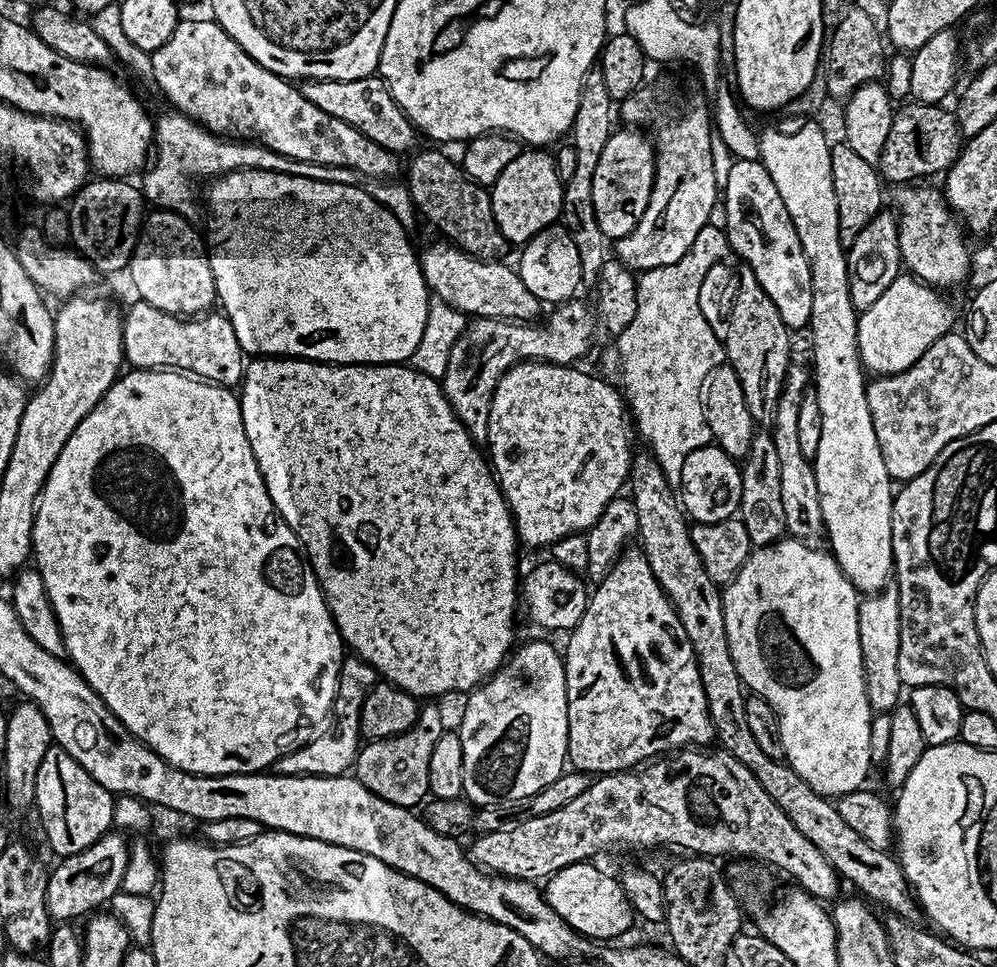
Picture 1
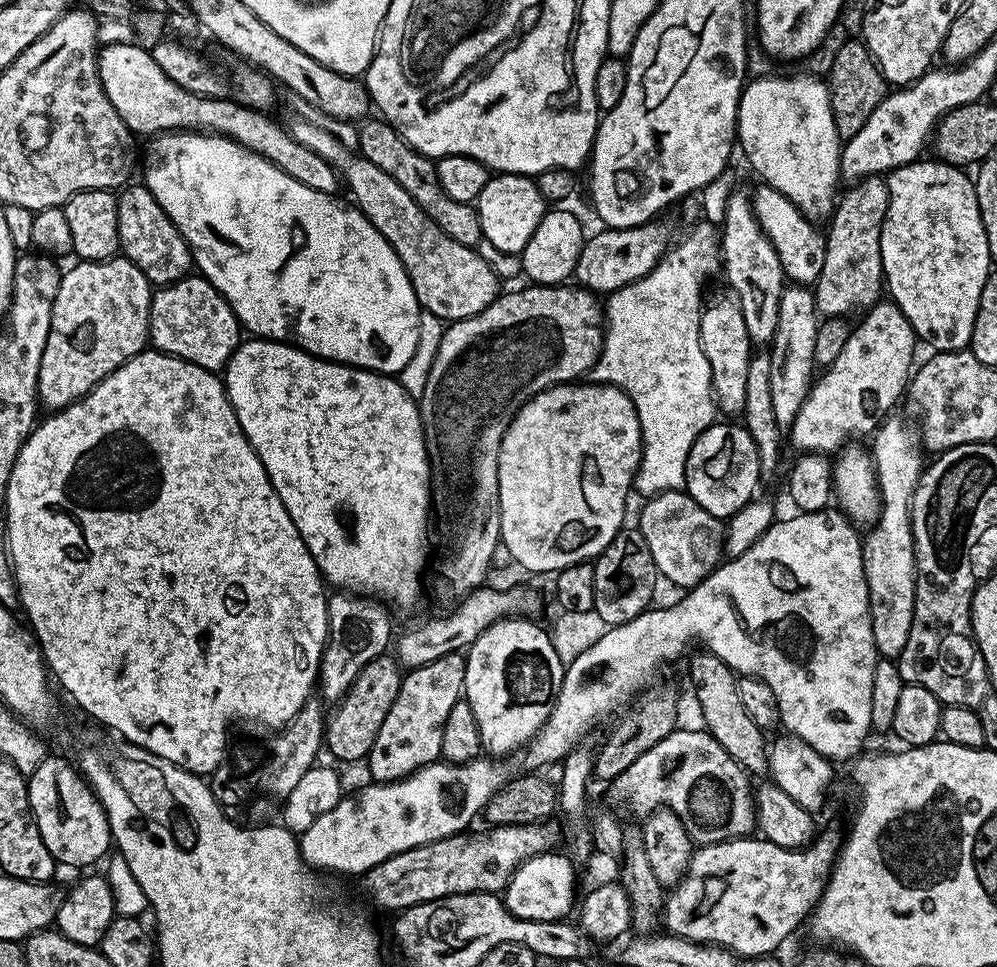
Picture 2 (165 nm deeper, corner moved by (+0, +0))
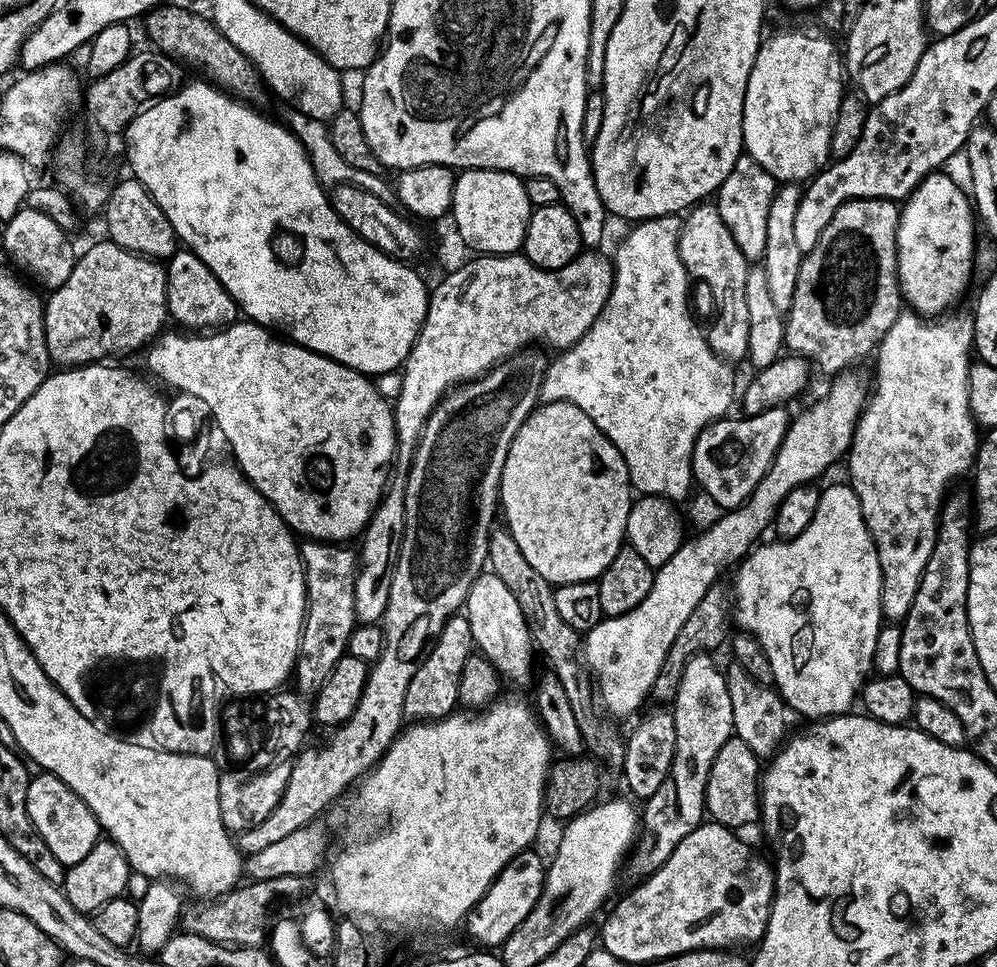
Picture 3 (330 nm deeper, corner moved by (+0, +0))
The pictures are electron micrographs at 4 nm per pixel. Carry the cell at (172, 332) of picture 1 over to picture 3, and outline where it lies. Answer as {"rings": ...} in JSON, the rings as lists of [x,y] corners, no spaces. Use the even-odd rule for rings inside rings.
{"rings":[[[177,250],[167,261],[166,271],[168,315],[173,325],[196,334],[204,334],[209,330],[219,330],[237,323],[236,300],[226,290],[226,286],[222,286],[222,282],[214,278],[210,266],[206,266],[206,262],[202,262],[200,256],[187,250]]]}

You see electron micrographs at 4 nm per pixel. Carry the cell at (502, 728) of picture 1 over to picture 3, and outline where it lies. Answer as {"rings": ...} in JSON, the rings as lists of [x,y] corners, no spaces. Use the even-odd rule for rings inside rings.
{"rings":[[[491,570],[481,572],[480,577],[474,582],[468,595],[466,615],[470,622],[472,642],[479,655],[485,656],[507,683],[509,680],[512,684],[531,685],[534,680],[532,635],[528,632],[526,618],[519,610],[514,594]]]}

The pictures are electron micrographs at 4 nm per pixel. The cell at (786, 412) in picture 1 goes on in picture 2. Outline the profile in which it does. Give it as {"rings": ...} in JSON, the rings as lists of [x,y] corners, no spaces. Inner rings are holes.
{"rings":[[[789,283],[780,293],[778,326],[770,341],[770,395],[774,418],[781,430],[791,429],[802,402],[806,402],[814,383],[814,338],[820,329],[816,294],[811,287]]]}

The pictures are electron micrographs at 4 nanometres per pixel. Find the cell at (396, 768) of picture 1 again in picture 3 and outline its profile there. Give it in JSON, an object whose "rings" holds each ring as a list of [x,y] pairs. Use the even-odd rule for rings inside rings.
{"rings":[[[467,615],[451,616],[446,622],[446,626],[442,626],[439,636],[429,647],[427,658],[422,662],[422,666],[418,666],[418,674],[414,674],[414,678],[406,690],[404,715],[409,721],[443,720],[445,716],[450,716],[457,711],[458,682],[462,678],[462,670],[473,652],[472,631]]]}

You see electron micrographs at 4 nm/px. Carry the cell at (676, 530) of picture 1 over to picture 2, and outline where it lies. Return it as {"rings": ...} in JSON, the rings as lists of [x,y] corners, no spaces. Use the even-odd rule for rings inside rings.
{"rings":[[[700,650],[700,653],[691,658],[688,672],[704,720],[703,727],[746,772],[754,776],[764,774],[768,769],[766,734],[743,709],[735,673],[707,650]]]}

